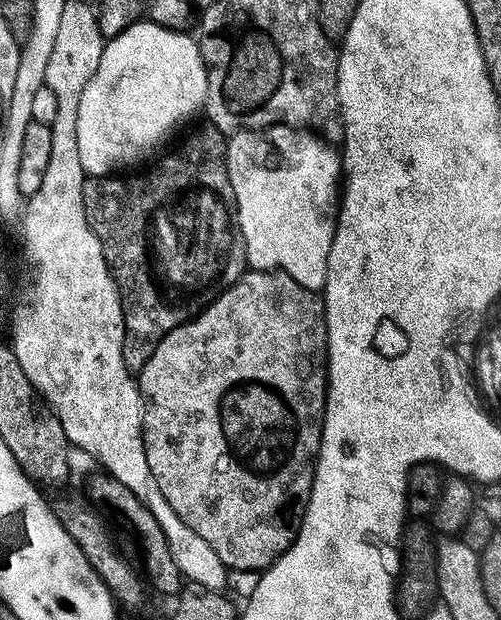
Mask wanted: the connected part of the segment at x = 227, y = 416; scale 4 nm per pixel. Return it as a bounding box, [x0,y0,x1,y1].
[136,270,328,573]

